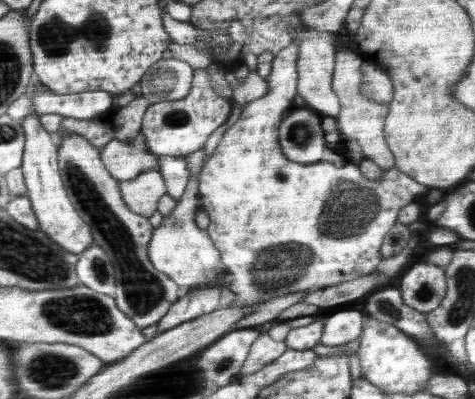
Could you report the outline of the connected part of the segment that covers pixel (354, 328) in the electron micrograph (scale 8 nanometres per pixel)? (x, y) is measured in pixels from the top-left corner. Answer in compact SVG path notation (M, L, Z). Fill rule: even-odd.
M343 309L324 315L323 333L319 344L324 346L345 345L358 340L363 329L363 317L357 309Z

